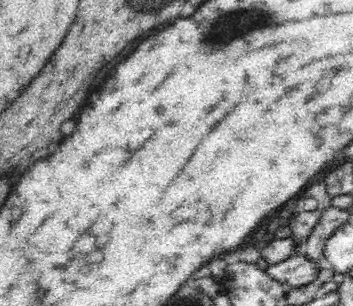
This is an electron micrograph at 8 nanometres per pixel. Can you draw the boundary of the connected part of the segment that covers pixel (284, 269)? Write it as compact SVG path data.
M303 253L297 256L290 256L275 265L268 265L265 271L280 284L291 288L298 288L305 284L311 283L318 275L322 268L327 267L313 260L308 260Z

